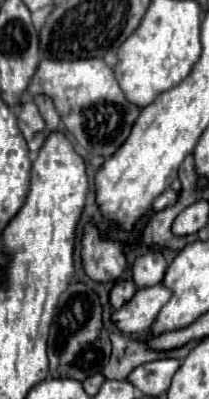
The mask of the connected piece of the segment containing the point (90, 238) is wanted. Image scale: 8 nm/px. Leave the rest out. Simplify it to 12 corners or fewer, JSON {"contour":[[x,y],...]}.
{"contour":[[94,226],[82,238],[84,272],[114,282],[126,268],[122,242]]}

